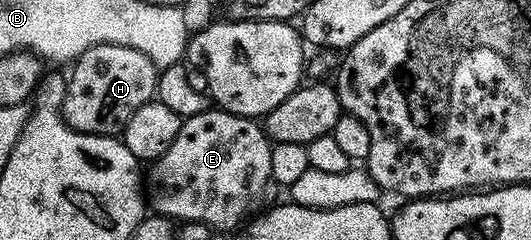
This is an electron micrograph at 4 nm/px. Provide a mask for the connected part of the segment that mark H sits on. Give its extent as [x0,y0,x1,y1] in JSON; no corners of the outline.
[60,45,158,137]

